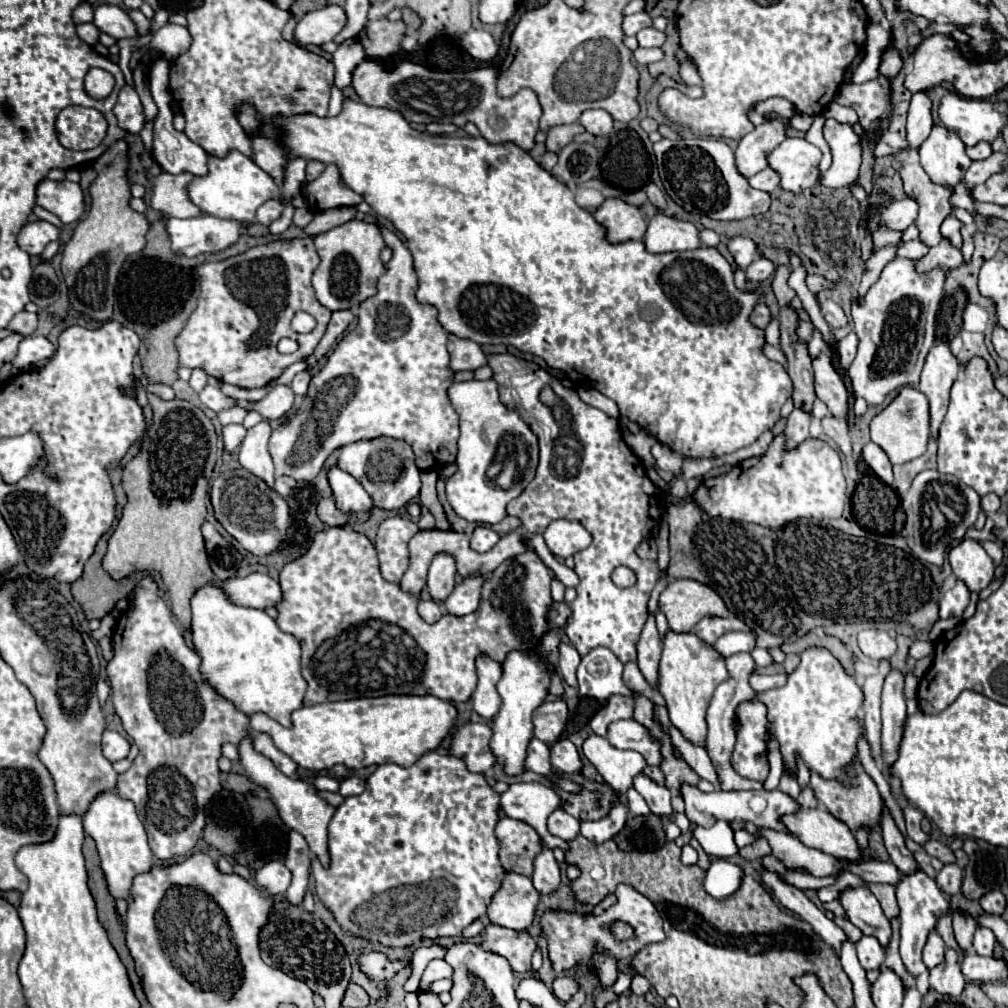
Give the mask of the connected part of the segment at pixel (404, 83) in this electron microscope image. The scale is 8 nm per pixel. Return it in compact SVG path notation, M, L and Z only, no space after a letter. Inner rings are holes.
M366 58L352 72L352 88L364 104L398 110L408 122L430 124L436 120L456 124L458 128L474 122L480 128L480 134L492 144L514 142L522 150L532 150L536 144L534 136L542 116L542 106L536 92L524 88L512 98L498 96L494 68L480 68L472 72L436 72L410 60L384 62ZM492 118L502 120L502 124L492 124Z

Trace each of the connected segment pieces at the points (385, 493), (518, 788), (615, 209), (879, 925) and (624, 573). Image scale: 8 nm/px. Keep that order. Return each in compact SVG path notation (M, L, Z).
M382 436L382 438L362 440L342 446L338 456L338 468L352 474L370 494L374 506L382 510L398 510L406 506L414 496L418 496L422 486L420 470L414 464L412 448L404 440L396 440L396 438Z
M518 782L510 784L510 788L500 798L500 808L516 820L530 824L546 842L548 848L562 848L566 852L566 844L562 838L554 836L546 828L546 818L560 806L560 796L554 788L538 784L538 782Z
M606 198L602 206L594 212L594 218L606 226L610 242L624 242L624 240L642 240L646 232L646 220L640 208L620 200L620 198Z
M866 886L846 888L838 896L848 920L858 926L864 934L876 936L882 944L882 948L888 946L890 940L890 920L884 916L876 896Z
M618 566L614 572L612 572L612 580L616 586L620 588L628 588L628 586L634 586L636 584L636 574L626 568L626 566Z

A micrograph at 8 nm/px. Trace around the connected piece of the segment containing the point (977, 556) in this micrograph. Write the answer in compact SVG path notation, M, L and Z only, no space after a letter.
M964 538L950 550L952 572L958 580L966 582L970 590L984 590L994 578L994 562L986 554L980 542Z

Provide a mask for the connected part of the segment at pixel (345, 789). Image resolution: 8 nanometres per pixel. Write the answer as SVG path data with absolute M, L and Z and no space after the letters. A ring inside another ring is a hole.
M350 776L350 778L344 778L340 782L340 794L346 798L346 796L356 796L356 794L362 794L364 792L364 780L362 778L356 778L356 776Z

